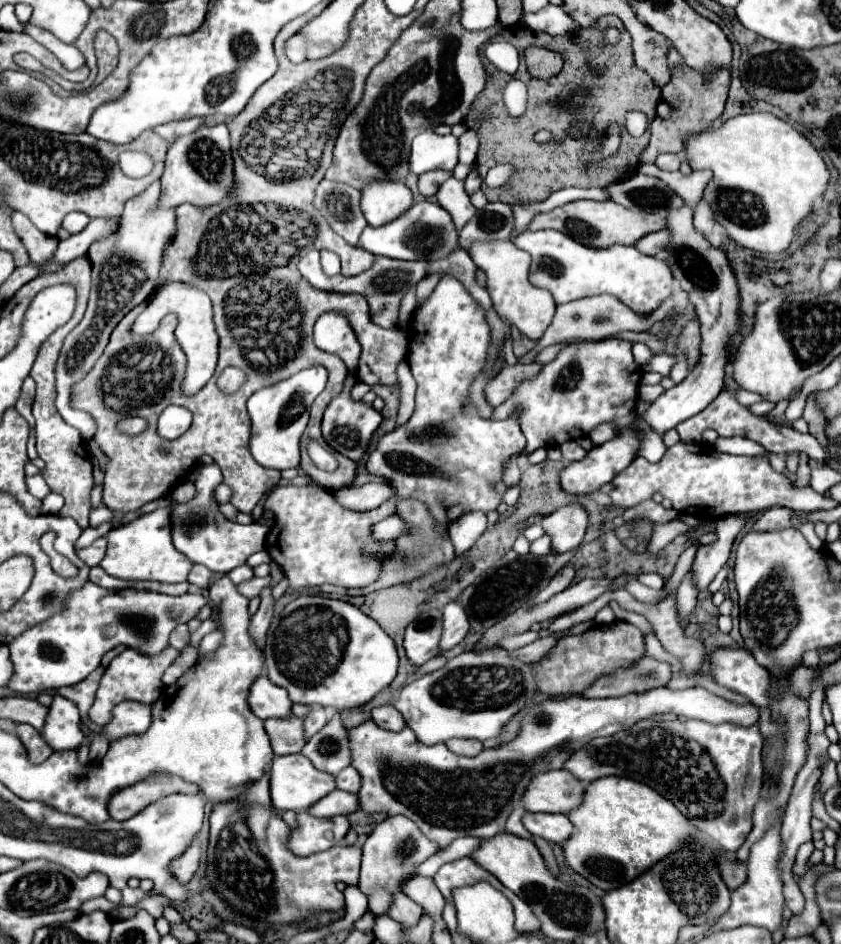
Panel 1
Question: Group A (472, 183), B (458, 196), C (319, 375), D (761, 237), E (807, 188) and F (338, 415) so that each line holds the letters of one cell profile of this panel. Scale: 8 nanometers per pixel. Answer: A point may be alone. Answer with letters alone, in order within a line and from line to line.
A
B
C
D E
F

